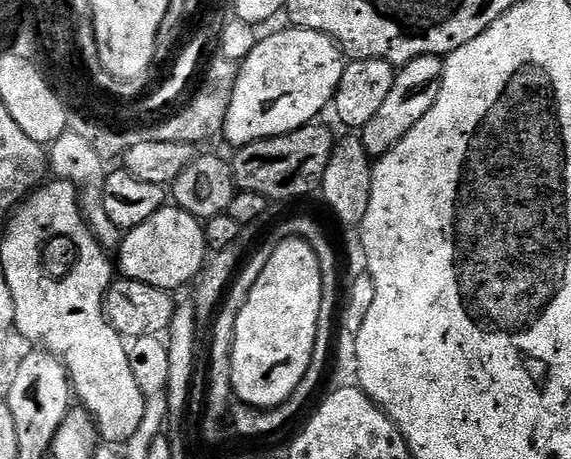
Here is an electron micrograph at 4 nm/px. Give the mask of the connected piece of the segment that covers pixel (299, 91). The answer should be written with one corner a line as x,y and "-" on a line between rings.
286,28
268,37
260,36
257,47
253,47
253,51
249,51
247,58
240,64
237,83
233,87
233,99
229,99
229,111
225,115
222,131
222,136
227,137
228,143
234,147
297,131
312,124
318,118
315,116
326,105
328,108
334,102
345,64
343,50
333,38
321,31

